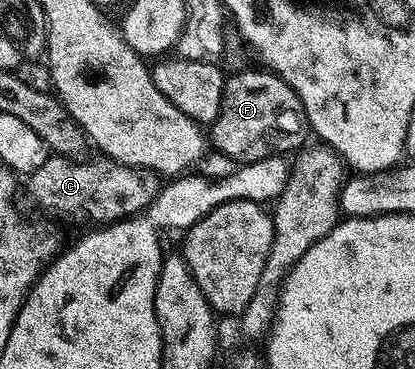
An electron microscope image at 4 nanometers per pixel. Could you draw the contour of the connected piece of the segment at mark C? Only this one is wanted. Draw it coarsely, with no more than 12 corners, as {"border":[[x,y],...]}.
{"border":[[52,155],[29,174],[46,209],[98,227],[141,214],[153,169]]}

